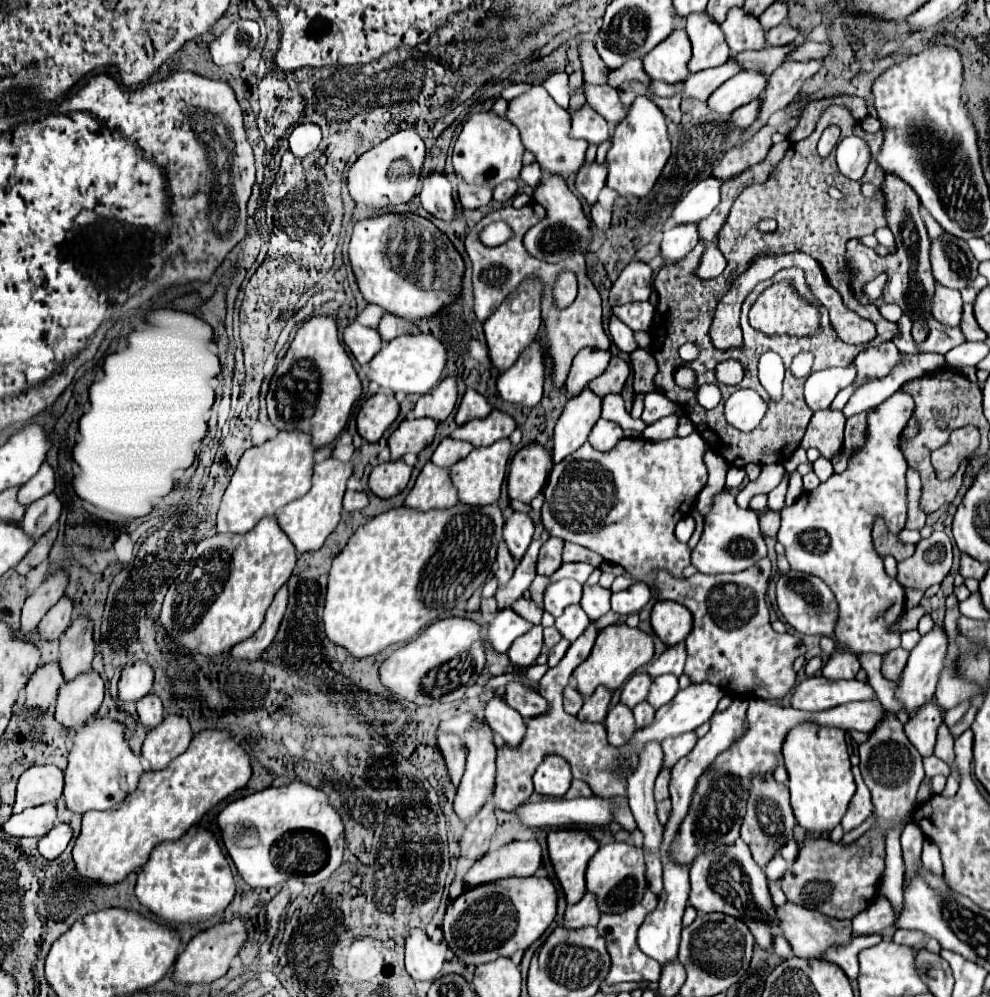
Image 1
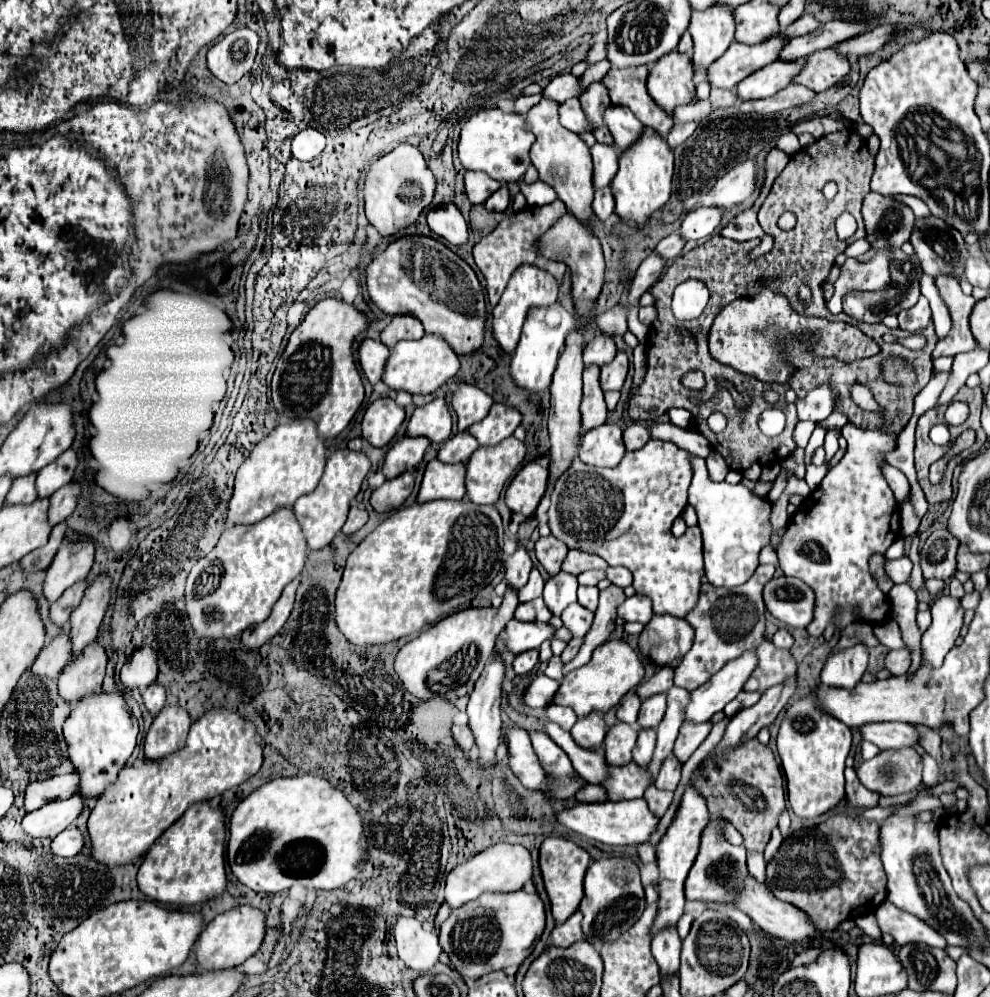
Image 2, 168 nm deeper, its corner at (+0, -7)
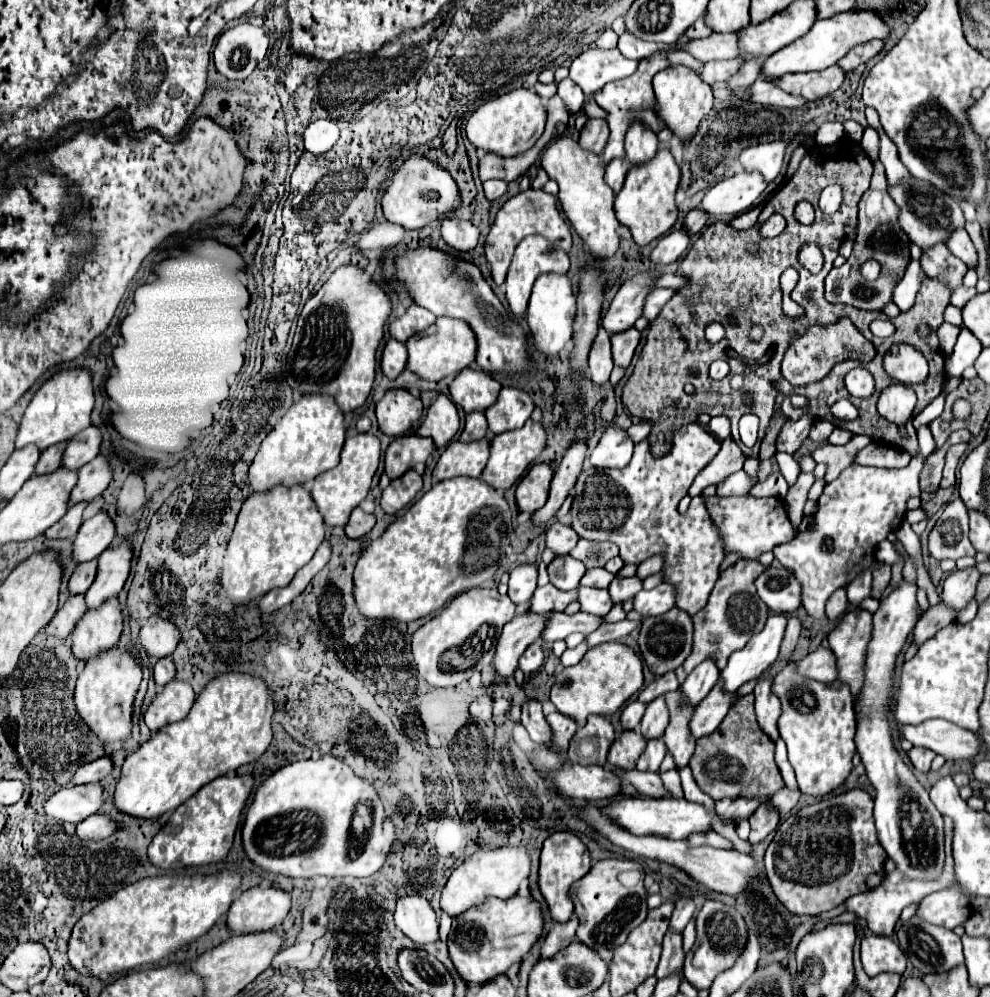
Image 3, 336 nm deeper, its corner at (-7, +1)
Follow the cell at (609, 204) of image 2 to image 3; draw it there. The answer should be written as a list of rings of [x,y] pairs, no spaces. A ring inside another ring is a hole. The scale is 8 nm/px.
[[[620,158],[620,160],[612,160],[612,164],[606,166],[606,174],[604,174],[604,180],[606,184],[614,190],[614,192],[620,192],[622,184],[624,184],[624,178],[630,170],[630,162],[626,158]]]

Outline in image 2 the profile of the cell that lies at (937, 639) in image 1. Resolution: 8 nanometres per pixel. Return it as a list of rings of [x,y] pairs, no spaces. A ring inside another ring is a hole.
[[[941,596],[931,606],[933,624],[923,634],[921,640],[921,656],[923,662],[931,668],[939,668],[943,664],[945,654],[955,646],[959,638],[959,630],[963,626],[963,610],[959,600],[951,596]]]

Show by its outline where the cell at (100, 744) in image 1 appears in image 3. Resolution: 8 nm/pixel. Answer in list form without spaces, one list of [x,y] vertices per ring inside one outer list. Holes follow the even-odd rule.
[[[108,648],[88,660],[78,674],[76,682],[76,708],[82,720],[90,726],[90,730],[108,746],[114,740],[124,740],[132,732],[132,702],[136,698],[136,690],[142,680],[140,662],[126,650]]]

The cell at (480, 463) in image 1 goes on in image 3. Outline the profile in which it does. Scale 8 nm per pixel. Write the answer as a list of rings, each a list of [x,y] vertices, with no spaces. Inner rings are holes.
[[[526,420],[526,424],[518,430],[502,432],[496,438],[492,438],[490,446],[490,460],[482,472],[482,480],[490,484],[496,490],[508,490],[524,472],[526,468],[540,456],[540,452],[546,448],[546,430],[540,422]]]

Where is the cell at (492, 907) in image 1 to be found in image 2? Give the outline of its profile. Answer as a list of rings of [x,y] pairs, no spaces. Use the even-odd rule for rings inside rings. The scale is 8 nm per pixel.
[[[525,890],[507,894],[491,892],[451,912],[451,916],[441,924],[439,944],[447,952],[451,966],[463,978],[477,980],[493,970],[521,966],[521,962],[533,952],[543,930],[545,904],[539,894],[527,894]]]

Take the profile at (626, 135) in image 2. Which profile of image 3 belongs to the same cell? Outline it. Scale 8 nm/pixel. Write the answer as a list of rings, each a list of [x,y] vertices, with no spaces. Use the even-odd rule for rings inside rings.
[[[634,122],[626,134],[626,146],[624,146],[626,158],[630,160],[632,166],[644,164],[648,160],[652,160],[658,152],[658,138],[656,134],[646,128],[640,122]]]

